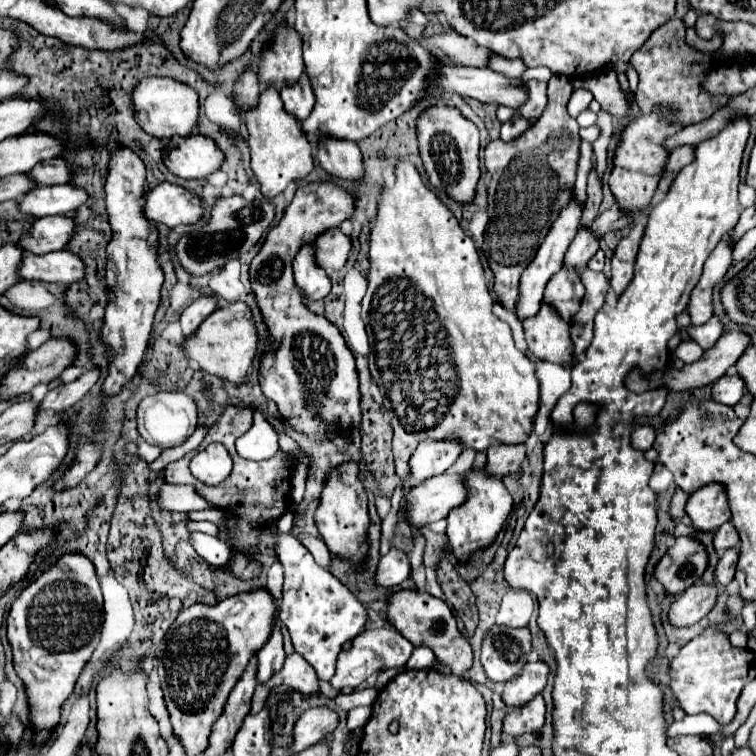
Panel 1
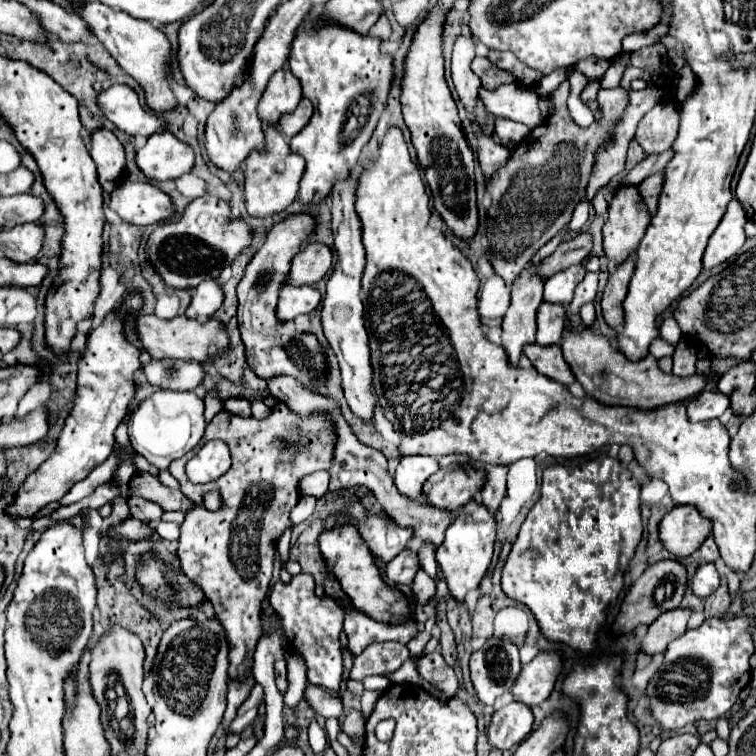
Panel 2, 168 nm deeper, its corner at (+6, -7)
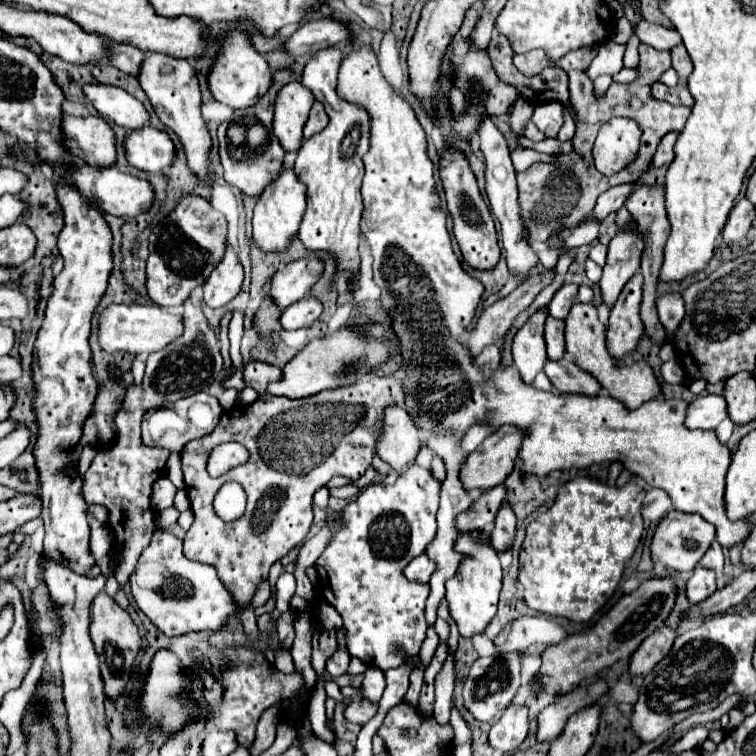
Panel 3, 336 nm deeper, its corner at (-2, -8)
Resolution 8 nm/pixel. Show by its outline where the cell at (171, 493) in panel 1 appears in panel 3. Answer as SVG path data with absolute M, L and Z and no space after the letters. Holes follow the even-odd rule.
M171 453L171 455L169 455L165 475L171 479L171 483L173 483L177 489L185 489L183 473L181 473L181 455L179 455L179 453Z

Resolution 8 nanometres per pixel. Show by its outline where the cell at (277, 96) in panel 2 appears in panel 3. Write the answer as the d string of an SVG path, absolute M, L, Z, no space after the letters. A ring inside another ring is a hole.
M293 81L281 89L275 105L273 127L285 151L299 151L303 143L303 127L313 105L313 93L299 81Z

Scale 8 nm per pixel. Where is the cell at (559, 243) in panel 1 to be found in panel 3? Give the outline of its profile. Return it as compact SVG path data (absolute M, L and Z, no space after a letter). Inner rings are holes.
M545 309L535 311L525 323L525 327L521 327L513 339L513 361L521 373L523 383L527 385L533 383L535 375L543 371L543 365L547 361L545 341L541 337L545 317L547 317Z

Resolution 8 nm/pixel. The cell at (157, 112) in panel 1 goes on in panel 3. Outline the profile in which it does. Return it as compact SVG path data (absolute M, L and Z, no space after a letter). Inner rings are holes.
M83 85L83 93L87 101L99 111L101 117L125 127L127 131L141 129L149 123L149 115L141 101L129 95L121 87L113 85Z

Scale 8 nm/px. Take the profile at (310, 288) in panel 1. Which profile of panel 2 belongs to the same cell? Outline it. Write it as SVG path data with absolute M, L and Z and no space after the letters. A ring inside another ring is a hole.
M285 284L279 290L277 316L281 320L293 320L297 314L309 314L321 304L321 292L313 286Z

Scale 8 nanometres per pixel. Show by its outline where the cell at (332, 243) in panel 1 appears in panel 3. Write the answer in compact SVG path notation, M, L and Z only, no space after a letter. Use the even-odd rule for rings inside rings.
M313 255L291 261L271 277L267 297L271 297L277 309L283 311L299 299L303 299L307 291L313 287L313 283L317 283L321 273L323 263Z

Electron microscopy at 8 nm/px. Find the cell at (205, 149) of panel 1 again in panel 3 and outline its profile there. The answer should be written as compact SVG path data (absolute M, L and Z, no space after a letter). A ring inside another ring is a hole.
M145 125L141 129L129 131L125 141L125 157L129 165L141 171L163 171L175 161L175 147L167 133Z

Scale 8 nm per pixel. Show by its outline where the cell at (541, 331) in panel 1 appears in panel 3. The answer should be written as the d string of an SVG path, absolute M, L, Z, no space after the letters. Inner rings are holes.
M567 359L547 361L545 375L551 379L551 383L559 393L595 397L601 391L601 385L593 375L589 375L587 371L583 371L581 367L577 367Z

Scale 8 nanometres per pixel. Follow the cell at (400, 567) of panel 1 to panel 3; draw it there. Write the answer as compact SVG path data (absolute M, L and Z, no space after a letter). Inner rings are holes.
M423 553L421 557L415 557L407 569L405 569L405 577L413 583L429 583L433 571L437 569L437 565Z

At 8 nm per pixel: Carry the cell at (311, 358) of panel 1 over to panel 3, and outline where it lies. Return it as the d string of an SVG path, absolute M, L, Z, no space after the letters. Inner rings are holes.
M265 297L255 315L255 325L259 327L259 333L263 333L265 337L277 335L277 331L281 331L279 315L281 315L281 311L273 305L273 301L269 297Z

